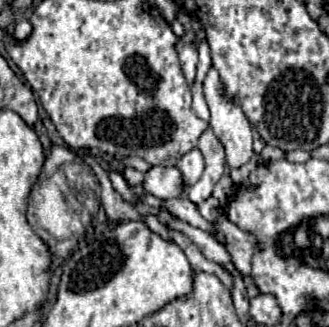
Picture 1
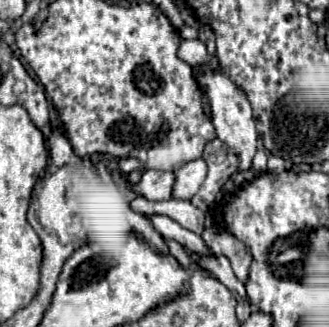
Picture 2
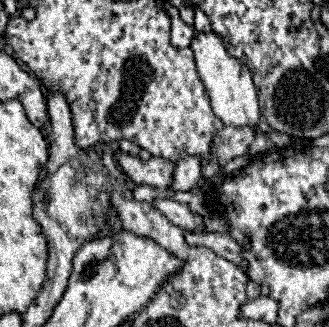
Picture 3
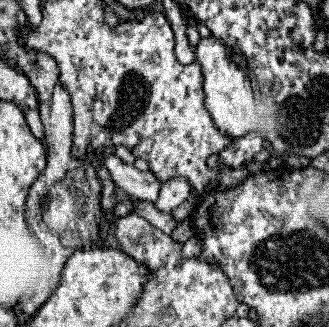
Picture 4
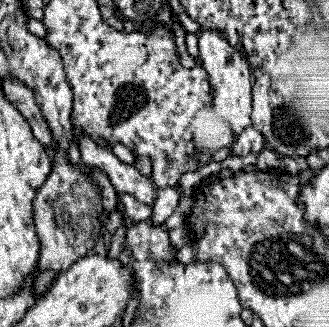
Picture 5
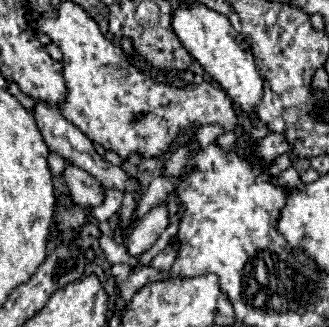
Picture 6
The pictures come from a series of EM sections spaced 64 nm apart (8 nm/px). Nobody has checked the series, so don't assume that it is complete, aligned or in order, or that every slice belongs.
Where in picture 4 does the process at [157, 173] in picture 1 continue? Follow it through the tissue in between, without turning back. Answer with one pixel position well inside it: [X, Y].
[145, 186]

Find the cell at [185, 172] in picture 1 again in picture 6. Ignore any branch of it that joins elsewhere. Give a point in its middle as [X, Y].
[153, 224]

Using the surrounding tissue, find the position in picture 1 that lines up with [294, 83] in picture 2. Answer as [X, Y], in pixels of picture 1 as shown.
[286, 67]

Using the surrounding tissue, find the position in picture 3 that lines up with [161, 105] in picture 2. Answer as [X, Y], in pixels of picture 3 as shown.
[160, 92]

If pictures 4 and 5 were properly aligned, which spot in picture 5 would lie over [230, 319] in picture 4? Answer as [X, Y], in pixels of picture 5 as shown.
[234, 320]

